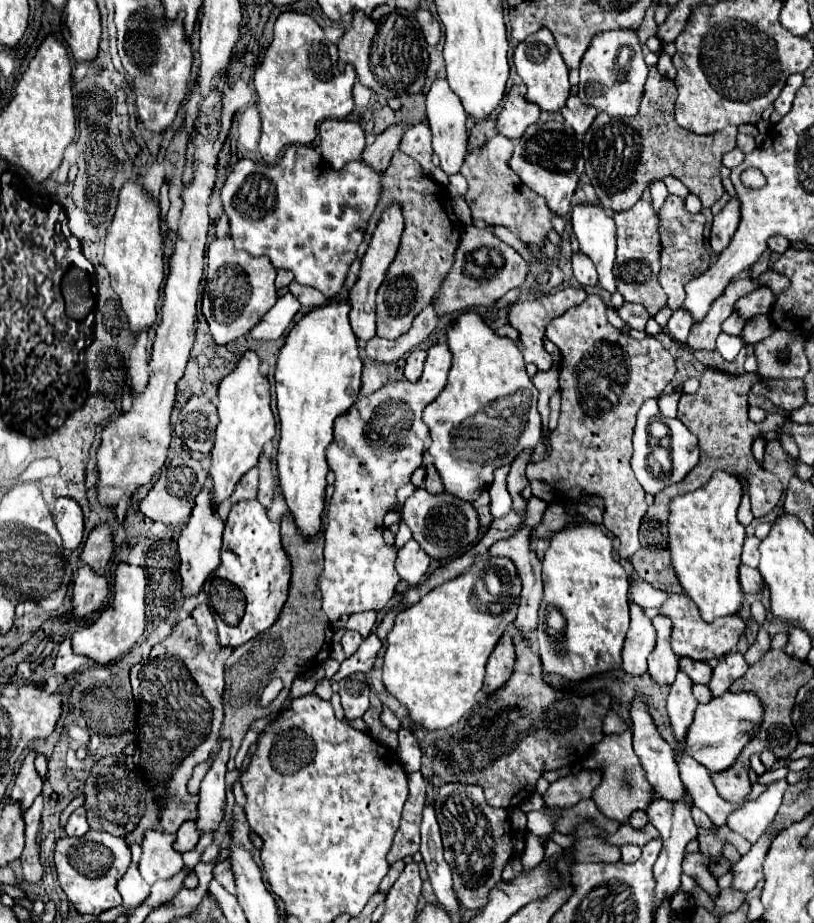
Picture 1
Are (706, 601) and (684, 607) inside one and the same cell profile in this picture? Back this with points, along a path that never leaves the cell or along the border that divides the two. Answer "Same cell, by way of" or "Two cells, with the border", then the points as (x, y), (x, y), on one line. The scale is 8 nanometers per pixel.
Two cells, with the border (683, 592), (697, 605), (703, 621), (707, 623), (712, 623), (721, 617), (727, 617), (727, 615), (739, 612)

